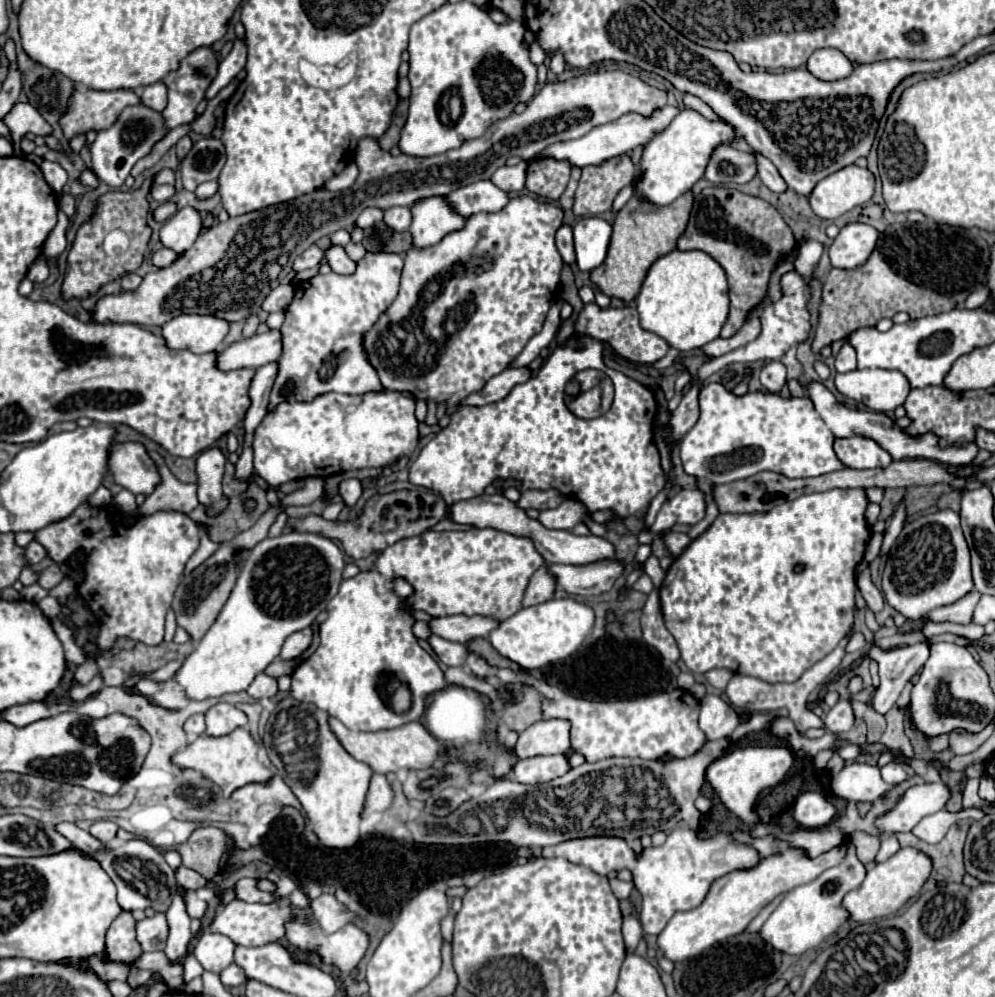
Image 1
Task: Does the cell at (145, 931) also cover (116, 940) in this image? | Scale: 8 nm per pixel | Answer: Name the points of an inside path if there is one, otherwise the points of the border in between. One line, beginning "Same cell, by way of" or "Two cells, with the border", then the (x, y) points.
Two cells, with the border (137, 922), (135, 923), (135, 933), (139, 945), (142, 947), (143, 952)

